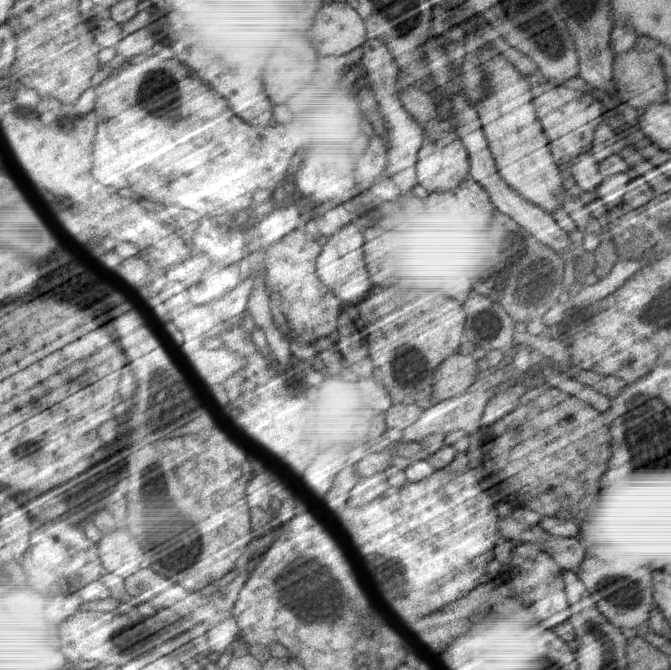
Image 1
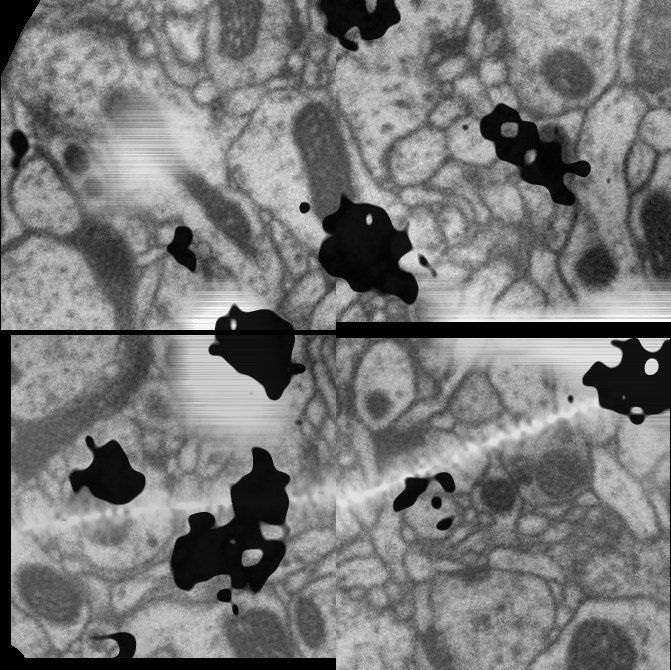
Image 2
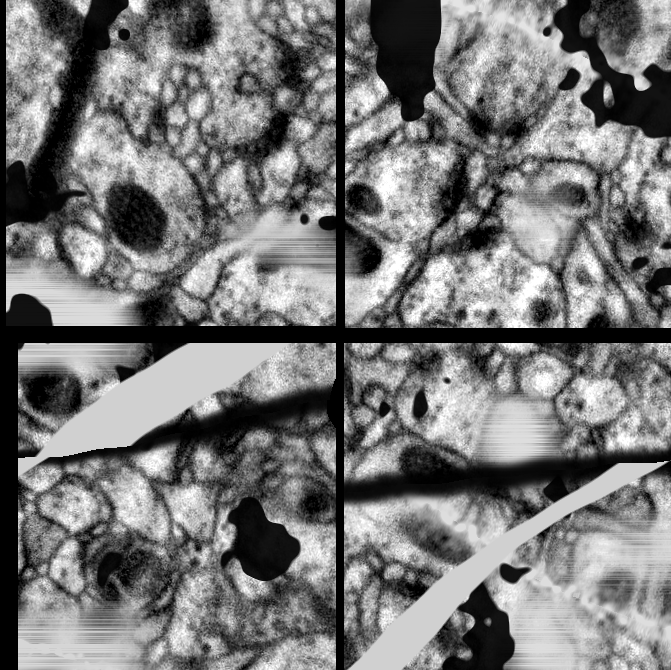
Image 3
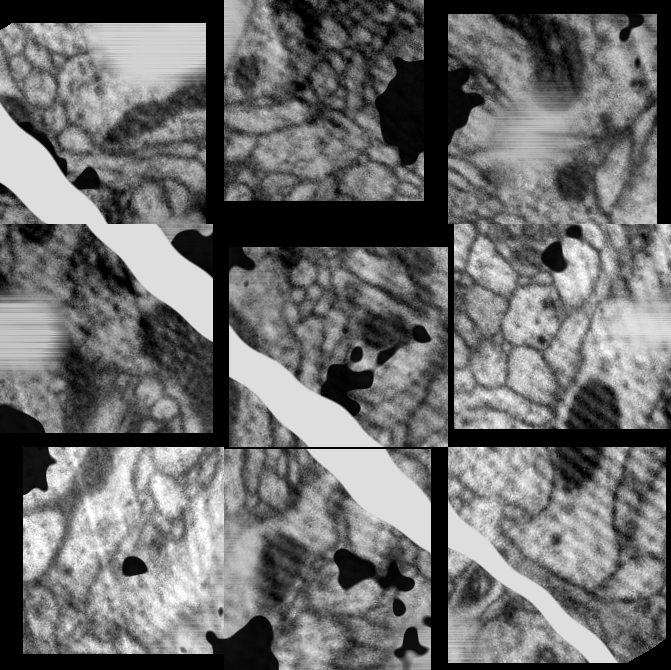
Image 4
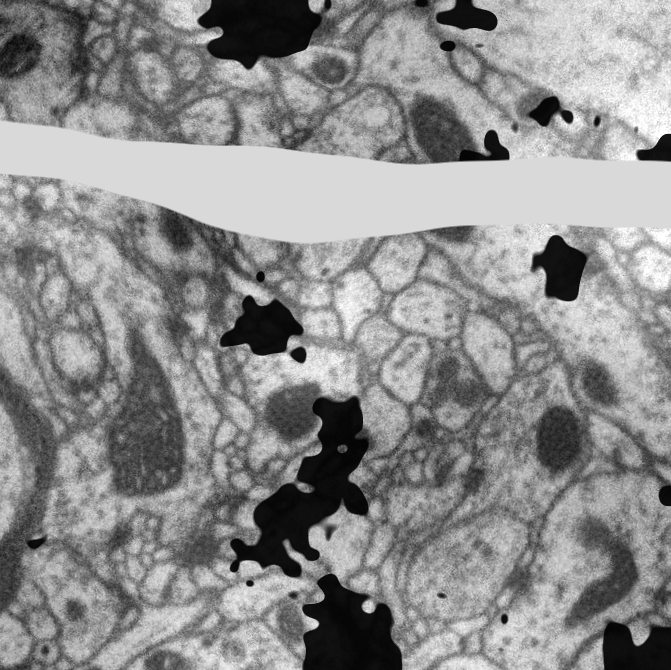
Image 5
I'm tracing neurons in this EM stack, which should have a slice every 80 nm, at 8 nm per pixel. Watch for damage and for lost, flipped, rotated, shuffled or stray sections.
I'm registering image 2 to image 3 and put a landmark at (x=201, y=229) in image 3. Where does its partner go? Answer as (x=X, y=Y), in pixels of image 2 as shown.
(x=159, y=553)

